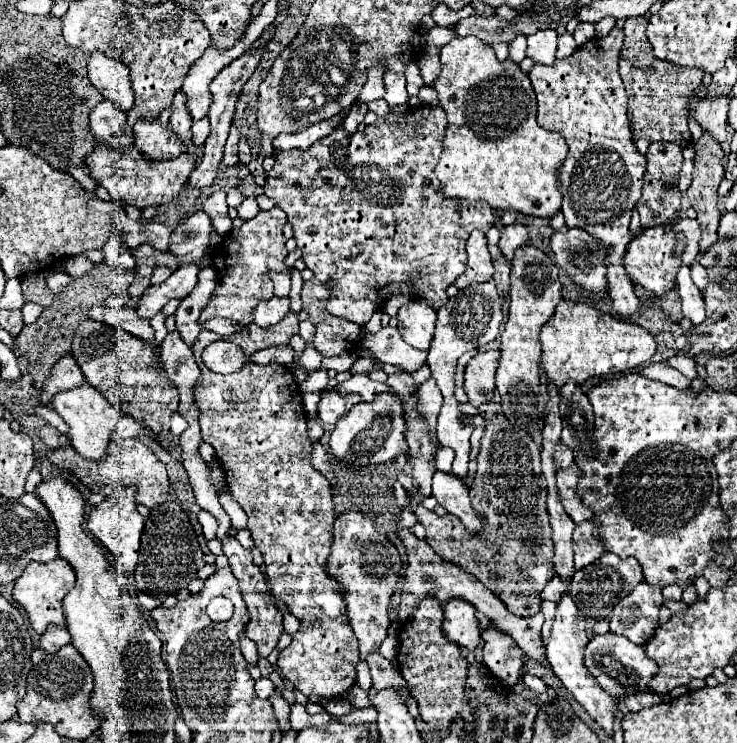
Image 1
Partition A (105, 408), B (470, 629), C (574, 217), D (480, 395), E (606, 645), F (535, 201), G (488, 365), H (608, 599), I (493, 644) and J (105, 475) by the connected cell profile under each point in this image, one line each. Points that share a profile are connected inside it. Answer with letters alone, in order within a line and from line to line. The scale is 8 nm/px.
A
B
C
D G
E
F
H
I
J

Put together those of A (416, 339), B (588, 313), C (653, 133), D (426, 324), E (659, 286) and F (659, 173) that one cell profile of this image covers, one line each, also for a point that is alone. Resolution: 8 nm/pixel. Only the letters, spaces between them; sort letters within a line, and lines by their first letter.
A D
B
C
E
F

